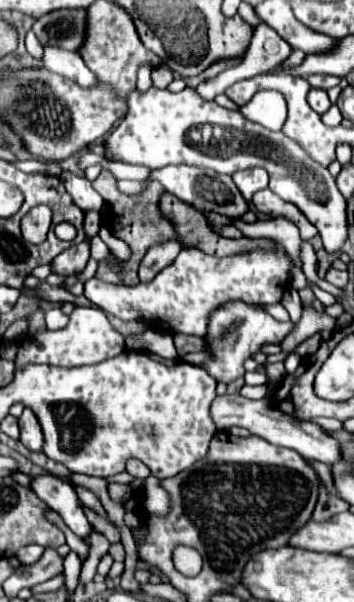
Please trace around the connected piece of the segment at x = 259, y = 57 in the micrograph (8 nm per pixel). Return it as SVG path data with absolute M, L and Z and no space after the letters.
M259 24L255 28L247 54L237 64L229 66L225 72L221 72L219 76L201 82L197 86L197 92L205 100L213 100L217 94L223 94L229 86L233 86L239 80L267 74L269 70L273 70L273 66L277 66L279 62L289 58L291 52L293 52L293 48L271 26Z

